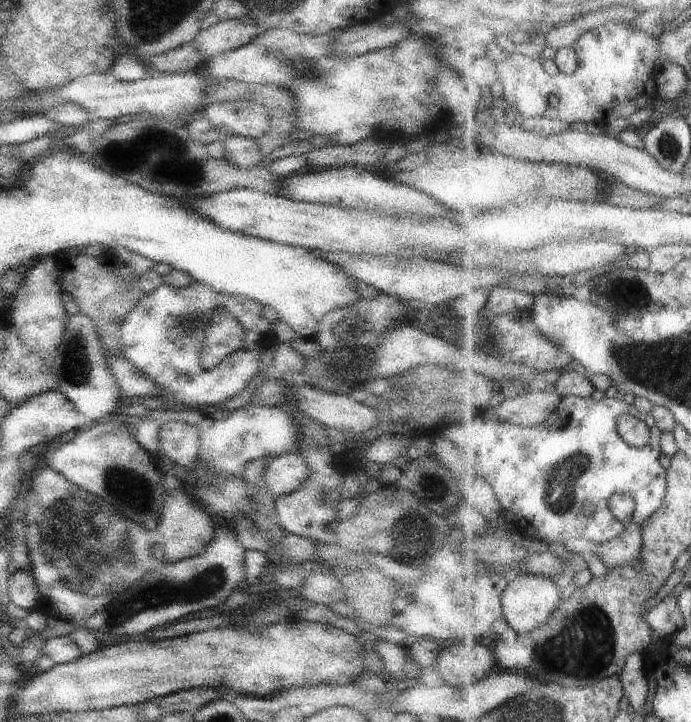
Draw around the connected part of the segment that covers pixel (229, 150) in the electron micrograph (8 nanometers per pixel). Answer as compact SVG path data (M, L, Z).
M235 135L225 138L224 142L224 160L228 164L248 170L256 168L260 162L262 163L264 154L262 154L256 139Z

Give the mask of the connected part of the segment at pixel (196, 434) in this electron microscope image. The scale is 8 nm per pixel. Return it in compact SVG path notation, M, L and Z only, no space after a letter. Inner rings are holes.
M186 422L162 423L158 427L159 446L166 459L175 464L182 464L188 470L196 470L196 460L199 458L200 432L199 426Z

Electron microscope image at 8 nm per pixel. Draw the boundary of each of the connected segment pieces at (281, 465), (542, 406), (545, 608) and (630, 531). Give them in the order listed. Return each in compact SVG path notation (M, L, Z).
M282 454L266 464L264 486L272 498L278 499L298 490L309 480L310 474L310 466L300 454Z
M531 391L527 394L518 394L513 398L506 400L498 400L492 406L500 406L498 410L494 408L492 412L484 413L486 418L505 422L512 422L513 424L524 424L524 426L538 426L544 424L546 419L550 418L554 412L558 411L560 404L564 401L559 393Z
M523 572L512 577L511 583L504 592L502 629L510 635L537 630L544 622L549 622L550 618L560 609L562 593L558 587L557 578L554 577Z
M632 524L617 538L606 543L600 543L598 557L603 559L608 566L618 564L630 564L632 566L632 564L640 562L642 546L644 546L642 527L638 524Z

